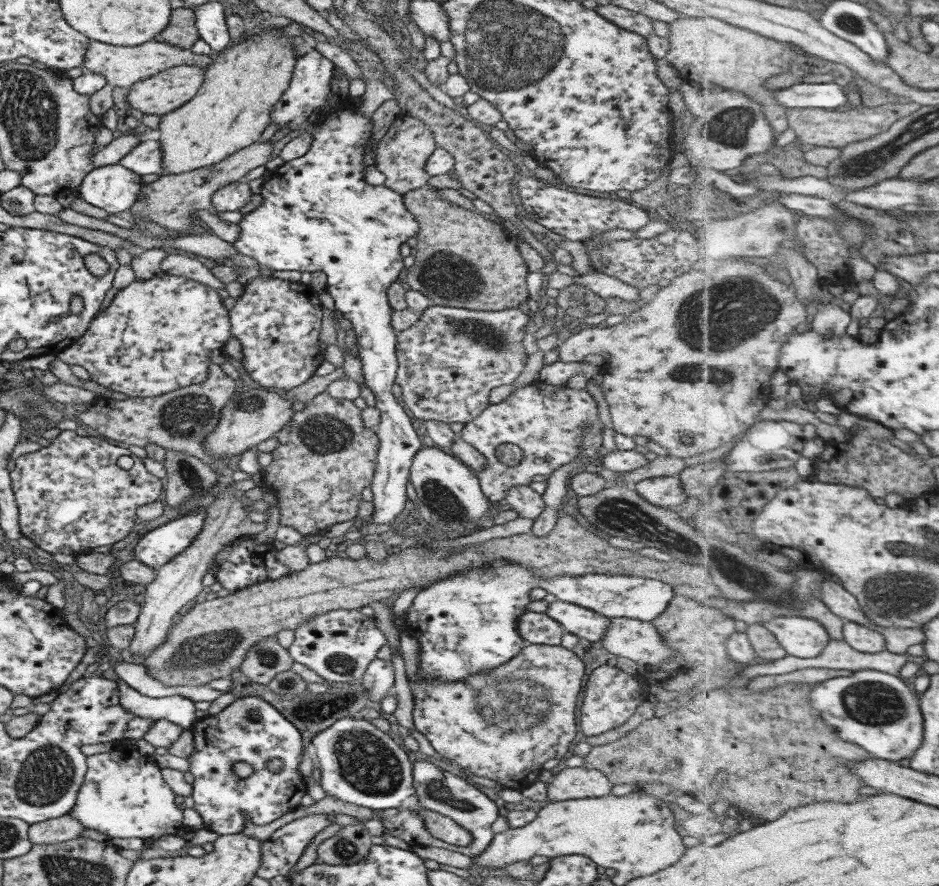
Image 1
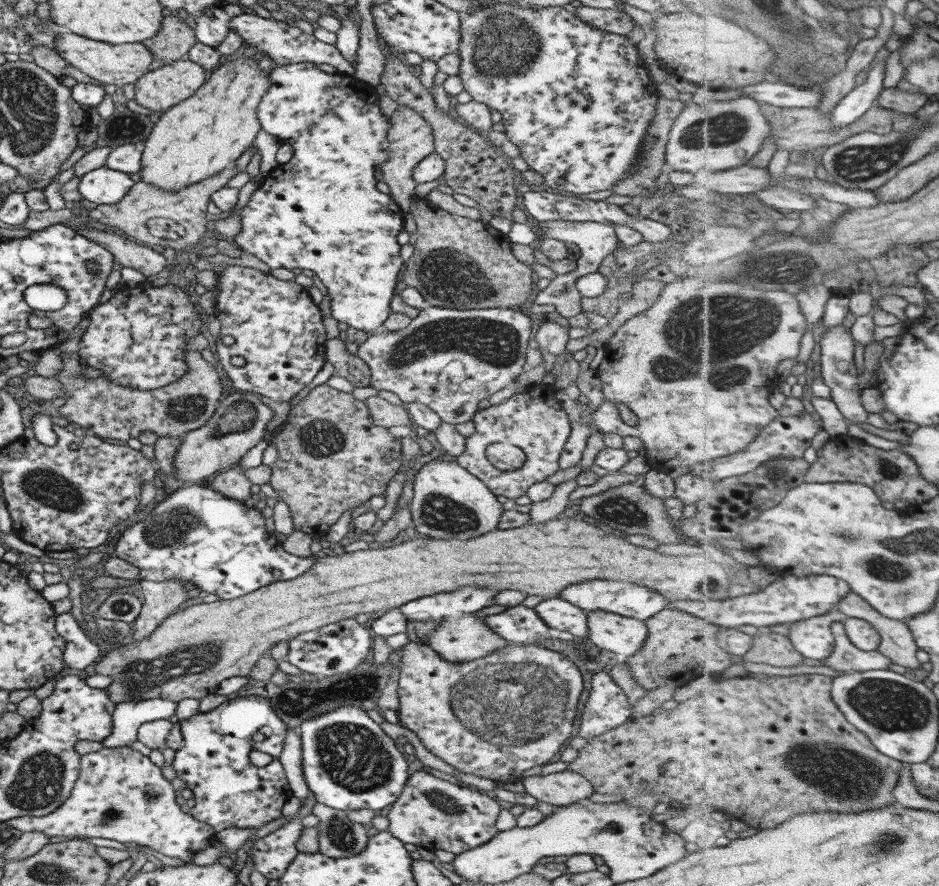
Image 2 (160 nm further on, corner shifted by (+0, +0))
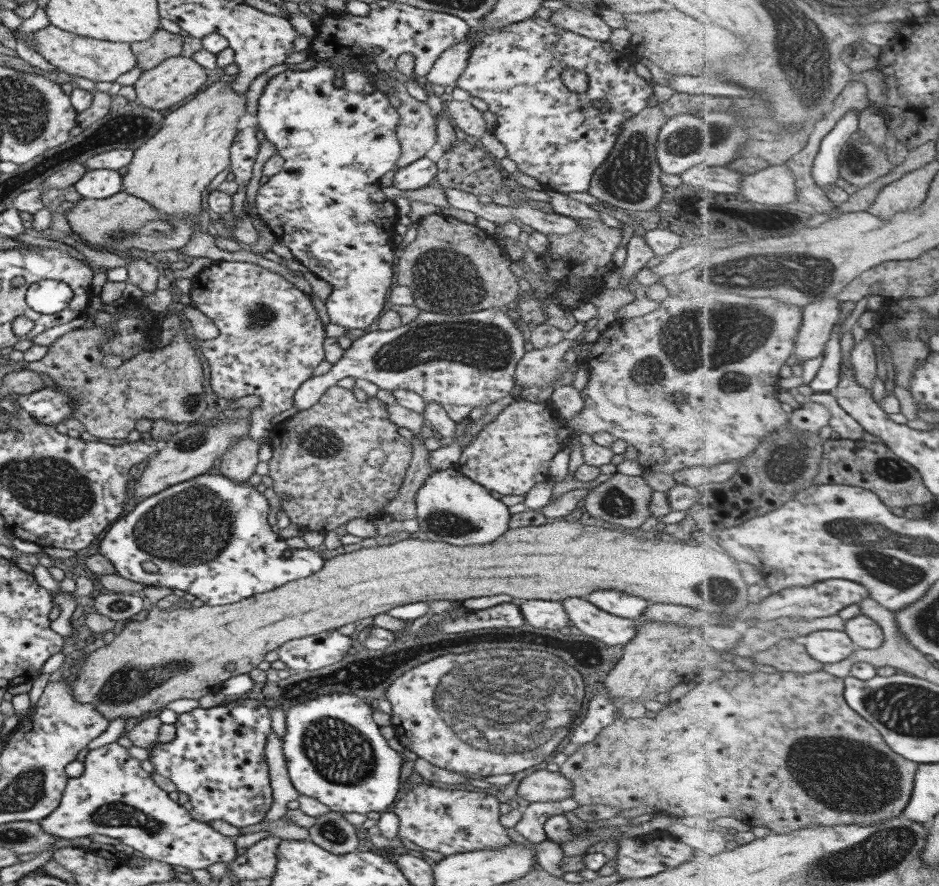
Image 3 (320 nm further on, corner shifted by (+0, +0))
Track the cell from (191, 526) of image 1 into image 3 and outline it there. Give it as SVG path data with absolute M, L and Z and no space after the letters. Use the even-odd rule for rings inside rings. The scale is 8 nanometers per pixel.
M205 472L132 506L132 511L120 517L106 532L98 550L114 565L115 574L126 580L140 582L145 586L184 590L208 606L234 604L256 594L270 592L290 581L316 574L326 561L322 554L310 547L291 549L292 555L284 557L282 553L290 548L285 539L272 531L267 519L270 509L266 496L250 483L234 482L223 474ZM142 562L154 562L158 572L146 572Z

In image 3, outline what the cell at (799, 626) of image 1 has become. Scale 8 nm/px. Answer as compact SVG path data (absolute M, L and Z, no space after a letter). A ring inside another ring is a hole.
M846 629L844 631L818 630L810 633L806 638L806 646L810 654L826 664L848 660L860 648Z

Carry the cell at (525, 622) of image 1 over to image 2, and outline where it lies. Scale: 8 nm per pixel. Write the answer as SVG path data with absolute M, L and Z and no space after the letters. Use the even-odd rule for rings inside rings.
M523 605L508 607L499 614L483 618L490 630L511 643L540 644L556 635L533 608Z

